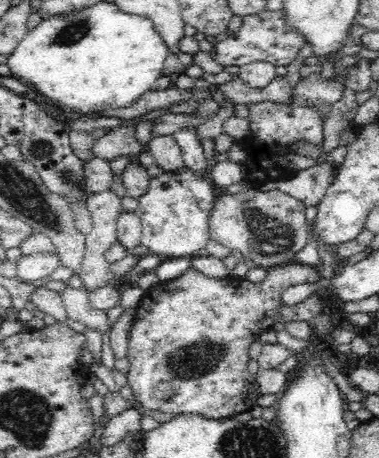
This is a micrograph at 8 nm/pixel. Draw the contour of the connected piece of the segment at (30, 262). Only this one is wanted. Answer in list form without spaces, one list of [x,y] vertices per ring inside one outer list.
[[[39,252],[28,256],[22,255],[16,265],[17,279],[21,281],[41,280],[59,267],[59,254],[58,252]]]

